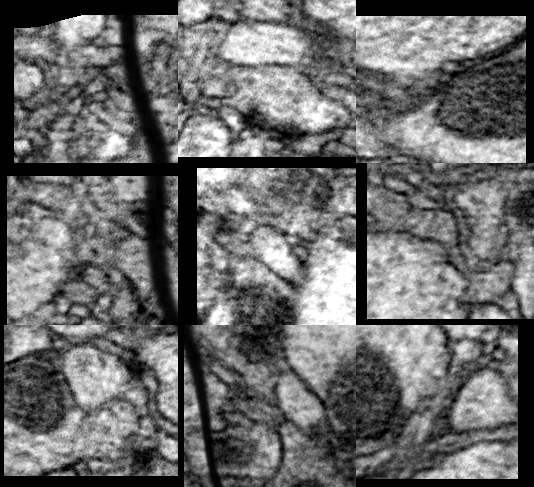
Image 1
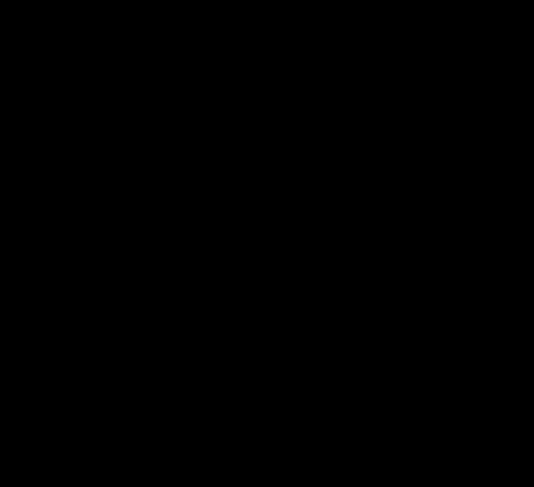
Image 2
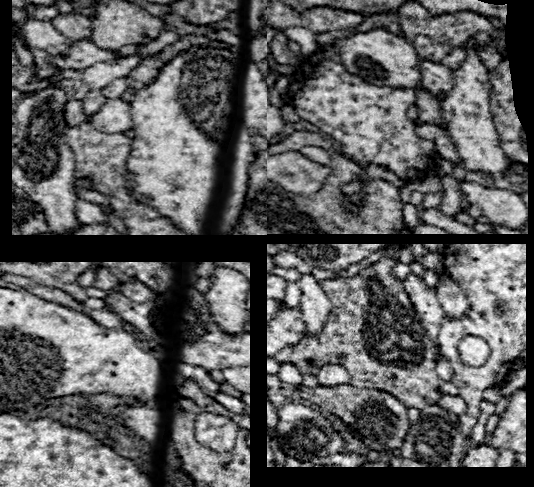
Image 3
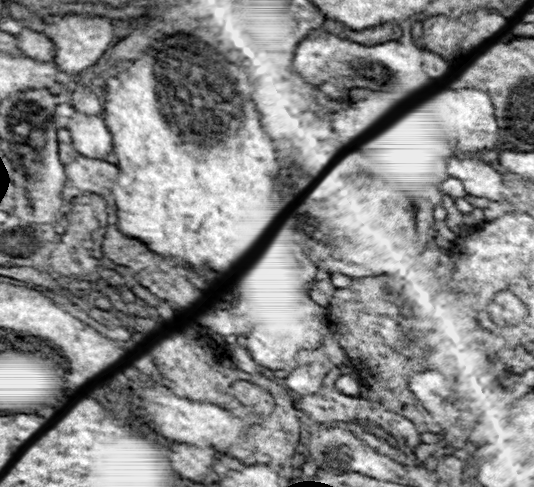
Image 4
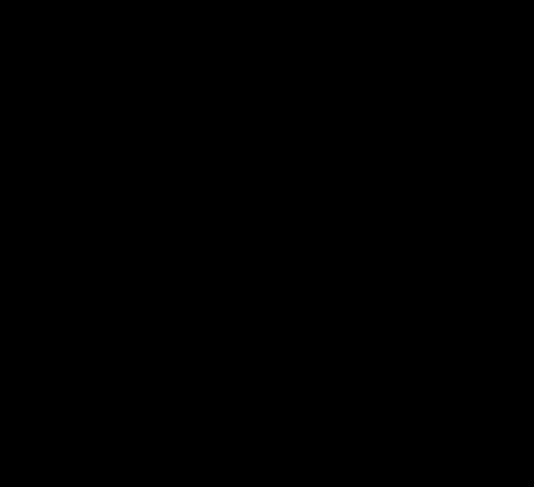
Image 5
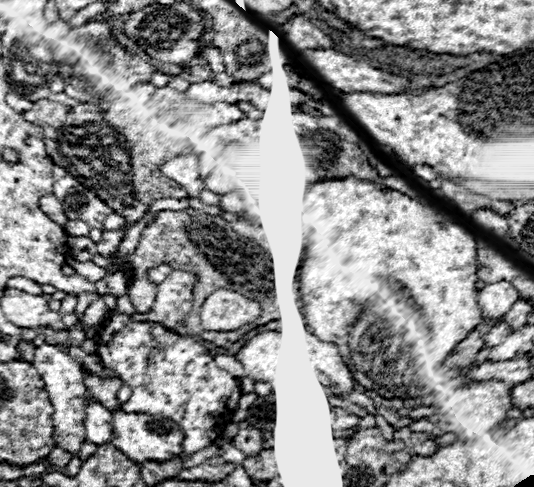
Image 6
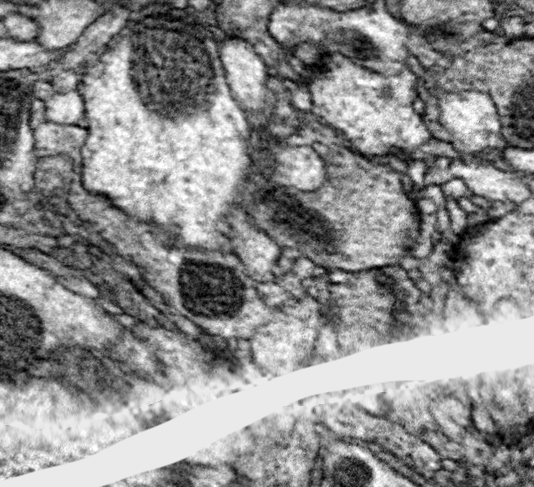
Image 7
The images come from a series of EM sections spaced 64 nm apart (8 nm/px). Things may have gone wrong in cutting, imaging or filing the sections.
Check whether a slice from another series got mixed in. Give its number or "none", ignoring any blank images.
none

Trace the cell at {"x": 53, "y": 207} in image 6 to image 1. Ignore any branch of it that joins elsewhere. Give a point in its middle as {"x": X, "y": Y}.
{"x": 60, "y": 198}

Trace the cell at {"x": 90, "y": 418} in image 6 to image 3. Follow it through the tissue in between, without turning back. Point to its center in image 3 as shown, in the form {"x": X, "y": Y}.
{"x": 437, "y": 79}

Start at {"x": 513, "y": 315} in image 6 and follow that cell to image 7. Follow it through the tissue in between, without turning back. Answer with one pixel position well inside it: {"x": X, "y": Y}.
{"x": 43, "y": 90}

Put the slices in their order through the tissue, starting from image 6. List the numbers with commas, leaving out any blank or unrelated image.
6, 3, 7, 4, 1

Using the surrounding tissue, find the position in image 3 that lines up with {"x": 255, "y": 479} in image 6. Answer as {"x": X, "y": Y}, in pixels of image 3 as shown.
{"x": 276, "y": 3}

